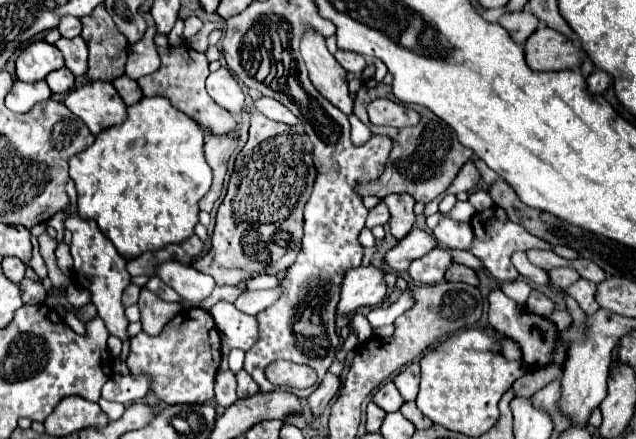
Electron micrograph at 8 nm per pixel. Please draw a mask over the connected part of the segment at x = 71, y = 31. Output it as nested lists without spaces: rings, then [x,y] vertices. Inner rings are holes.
[[[62,17],[58,31],[62,33],[62,37],[78,37],[82,31],[82,23],[78,17]]]

